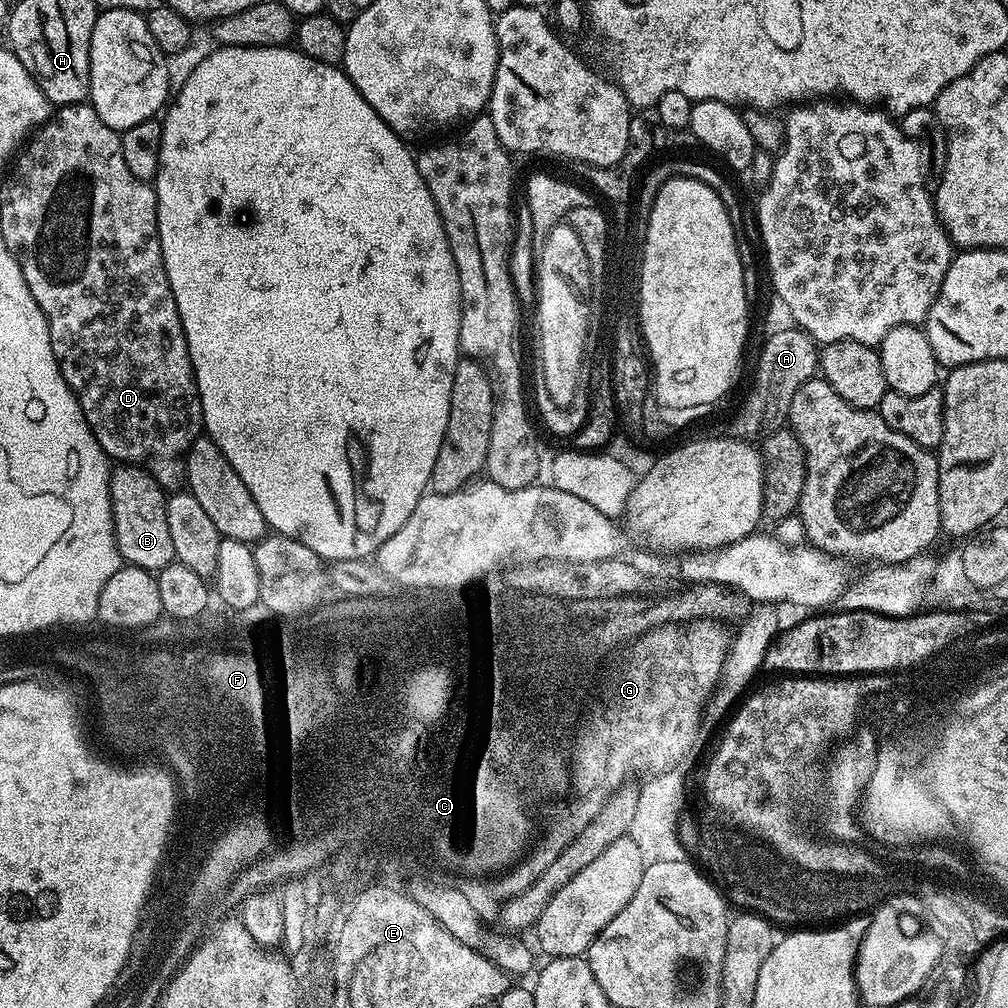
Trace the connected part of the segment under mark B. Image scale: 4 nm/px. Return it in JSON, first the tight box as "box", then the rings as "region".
{"box":[110,463,176,574],"region":[[[125,463],[112,469],[110,498],[114,534],[121,561],[127,562],[133,568],[144,568],[153,574],[170,566],[176,556],[173,539],[170,538],[169,523],[166,522],[169,497],[160,483],[144,468]]]}

